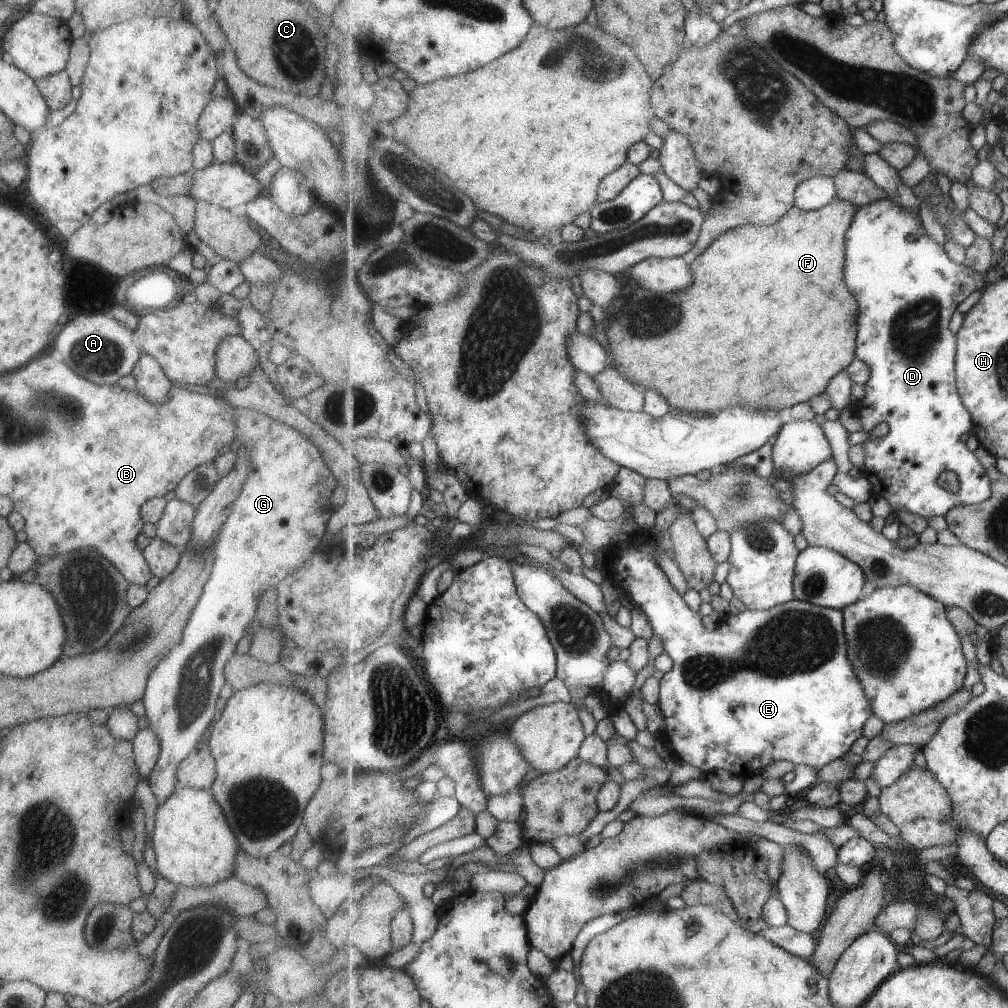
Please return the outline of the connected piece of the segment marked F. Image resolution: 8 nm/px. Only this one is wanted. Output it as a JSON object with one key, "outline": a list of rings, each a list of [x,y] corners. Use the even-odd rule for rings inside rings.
{"outline":[[[835,198],[827,206],[813,212],[805,212],[801,208],[794,206],[781,220],[775,224],[746,224],[737,226],[733,230],[728,230],[719,236],[711,246],[695,259],[690,265],[693,271],[695,284],[693,288],[687,288],[683,292],[673,292],[665,294],[639,288],[625,308],[617,314],[617,320],[608,320],[606,336],[609,344],[610,366],[617,372],[642,390],[654,390],[668,401],[670,410],[676,412],[702,412],[706,415],[718,415],[727,406],[739,404],[749,404],[759,410],[779,412],[779,410],[789,409],[795,404],[809,402],[813,396],[823,394],[829,386],[831,380],[841,372],[851,366],[856,359],[857,336],[859,324],[860,304],[855,298],[855,294],[849,290],[843,272],[845,272],[845,254],[847,254],[847,238],[845,234],[849,230],[857,214],[857,205],[853,202]]]}

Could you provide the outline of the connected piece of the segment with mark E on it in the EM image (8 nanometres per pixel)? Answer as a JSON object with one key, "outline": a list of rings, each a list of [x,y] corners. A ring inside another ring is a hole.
{"outline":[[[645,532],[638,538],[627,544],[623,550],[615,546],[609,547],[609,564],[607,564],[607,577],[619,588],[622,593],[627,594],[630,600],[639,608],[649,620],[653,634],[661,636],[666,654],[672,659],[673,666],[669,672],[660,679],[659,696],[657,704],[664,716],[665,727],[661,732],[660,740],[671,746],[672,754],[676,756],[678,763],[686,762],[695,766],[703,773],[712,773],[715,770],[728,770],[742,778],[758,775],[773,762],[788,760],[796,766],[807,764],[823,768],[829,762],[841,758],[851,750],[851,746],[863,736],[863,726],[865,722],[875,714],[872,701],[869,700],[865,686],[861,684],[860,677],[857,676],[856,669],[853,668],[852,661],[849,660],[849,640],[846,634],[846,620],[843,609],[830,609],[820,607],[816,604],[793,599],[785,604],[780,604],[769,610],[745,609],[737,615],[728,614],[720,620],[714,630],[709,630],[703,624],[703,616],[699,611],[691,610],[687,602],[683,600],[683,595],[677,587],[669,580],[665,570],[657,564],[655,560],[655,550],[659,550],[659,544],[651,532]]]}

